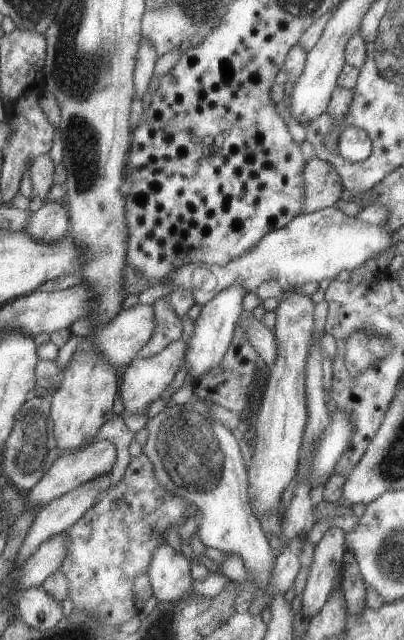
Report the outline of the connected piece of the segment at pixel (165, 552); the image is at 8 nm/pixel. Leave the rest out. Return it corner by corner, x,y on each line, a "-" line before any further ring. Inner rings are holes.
167,543
153,553
146,576
152,596
157,603
169,603
185,599
193,592
191,570
194,568
182,554

